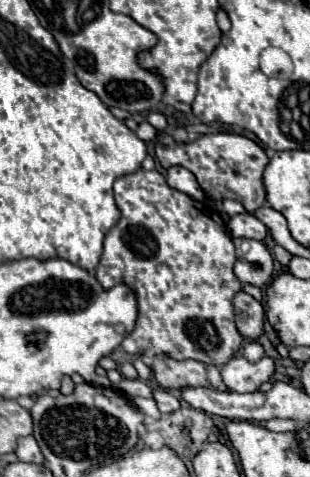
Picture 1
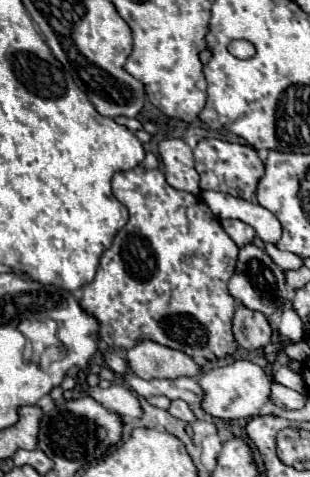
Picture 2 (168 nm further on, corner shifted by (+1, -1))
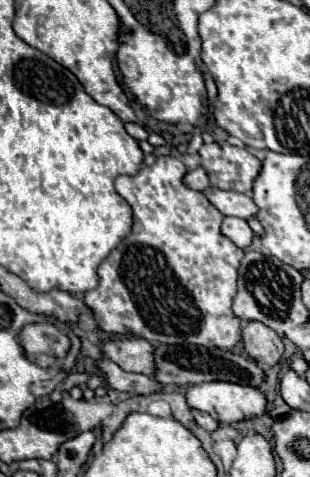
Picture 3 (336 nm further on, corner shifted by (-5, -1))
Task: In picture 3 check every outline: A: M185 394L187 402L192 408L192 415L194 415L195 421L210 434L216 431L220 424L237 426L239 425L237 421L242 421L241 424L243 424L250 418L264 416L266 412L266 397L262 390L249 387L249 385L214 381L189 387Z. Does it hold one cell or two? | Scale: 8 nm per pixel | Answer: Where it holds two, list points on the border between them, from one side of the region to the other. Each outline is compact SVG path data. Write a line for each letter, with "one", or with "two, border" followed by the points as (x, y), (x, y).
A: two, border (192, 410), (197, 408), (206, 412), (220, 423)

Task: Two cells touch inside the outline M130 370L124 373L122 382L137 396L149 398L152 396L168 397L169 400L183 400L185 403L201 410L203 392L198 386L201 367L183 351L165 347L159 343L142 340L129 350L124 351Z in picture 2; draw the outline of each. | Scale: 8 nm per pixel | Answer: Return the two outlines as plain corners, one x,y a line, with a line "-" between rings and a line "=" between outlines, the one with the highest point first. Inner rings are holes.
149,340
139,341
124,355
131,372
141,379
198,378
202,374
201,367
183,351
=
131,370
124,373
122,382
137,396
149,398
152,396
168,397
169,400
183,400
185,403
201,410
203,392
198,386
198,378
179,377
177,379
141,379

